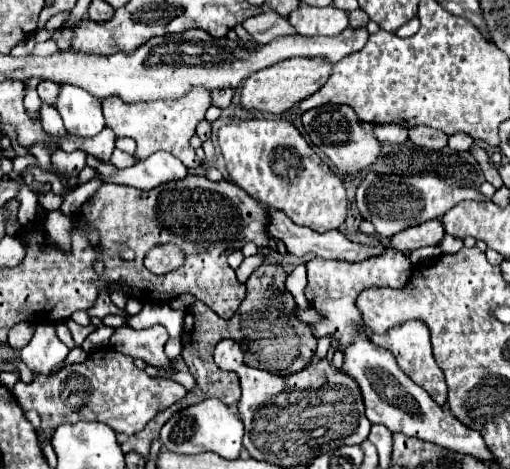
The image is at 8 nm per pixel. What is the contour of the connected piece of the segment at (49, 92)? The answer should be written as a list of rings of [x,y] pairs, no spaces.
[[[44,80],[36,88],[37,93],[45,103],[51,103],[55,99],[55,95],[59,93],[59,85],[53,85],[49,81]]]

